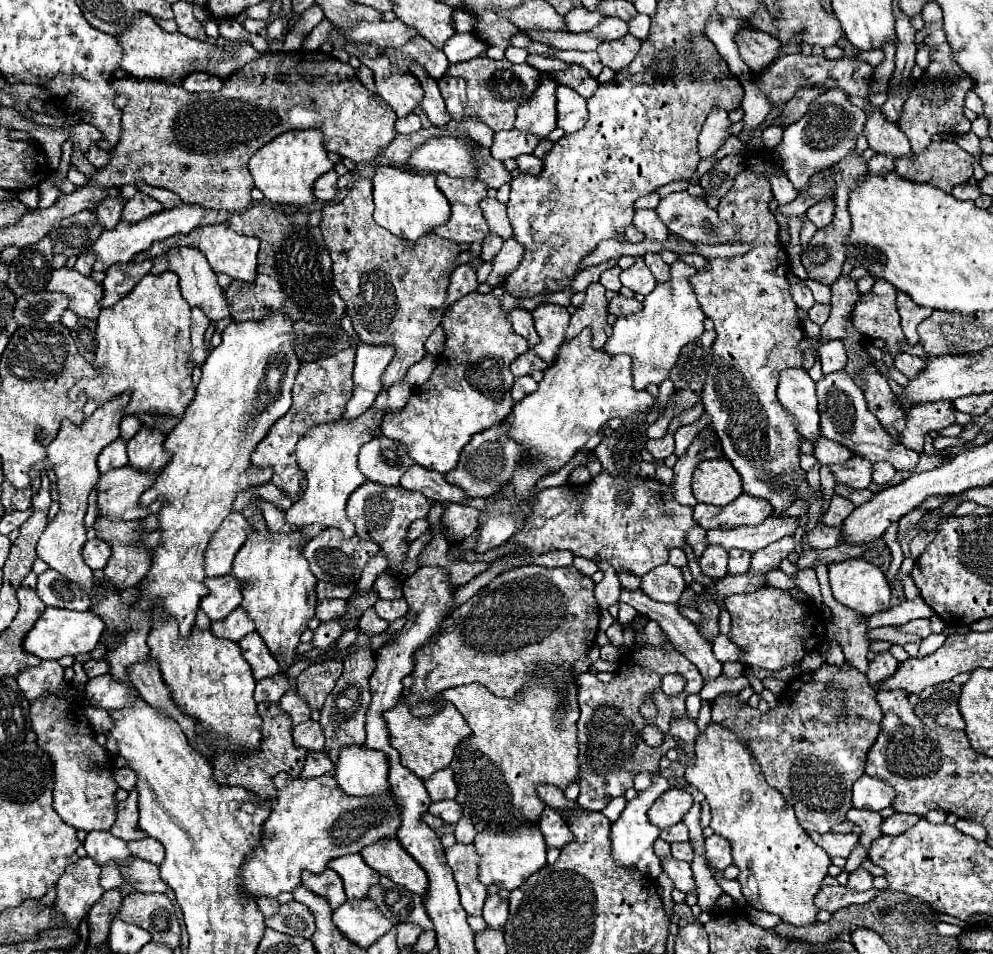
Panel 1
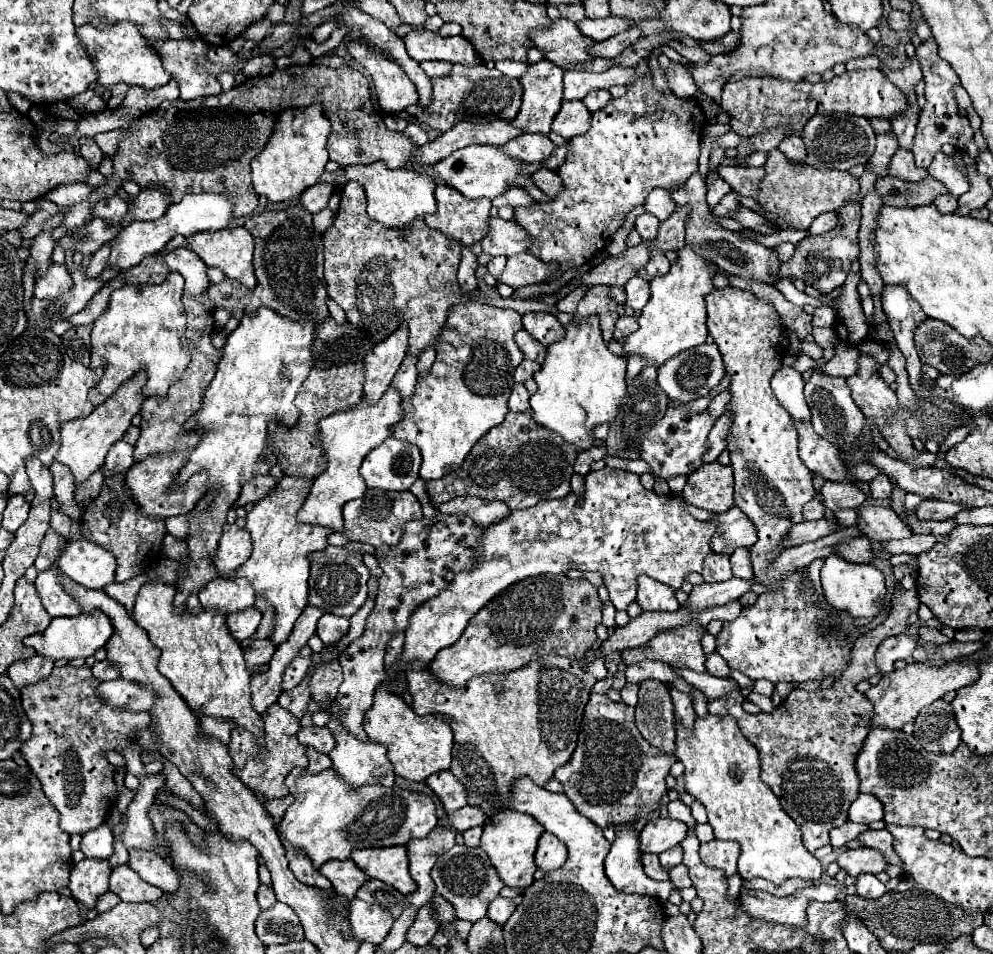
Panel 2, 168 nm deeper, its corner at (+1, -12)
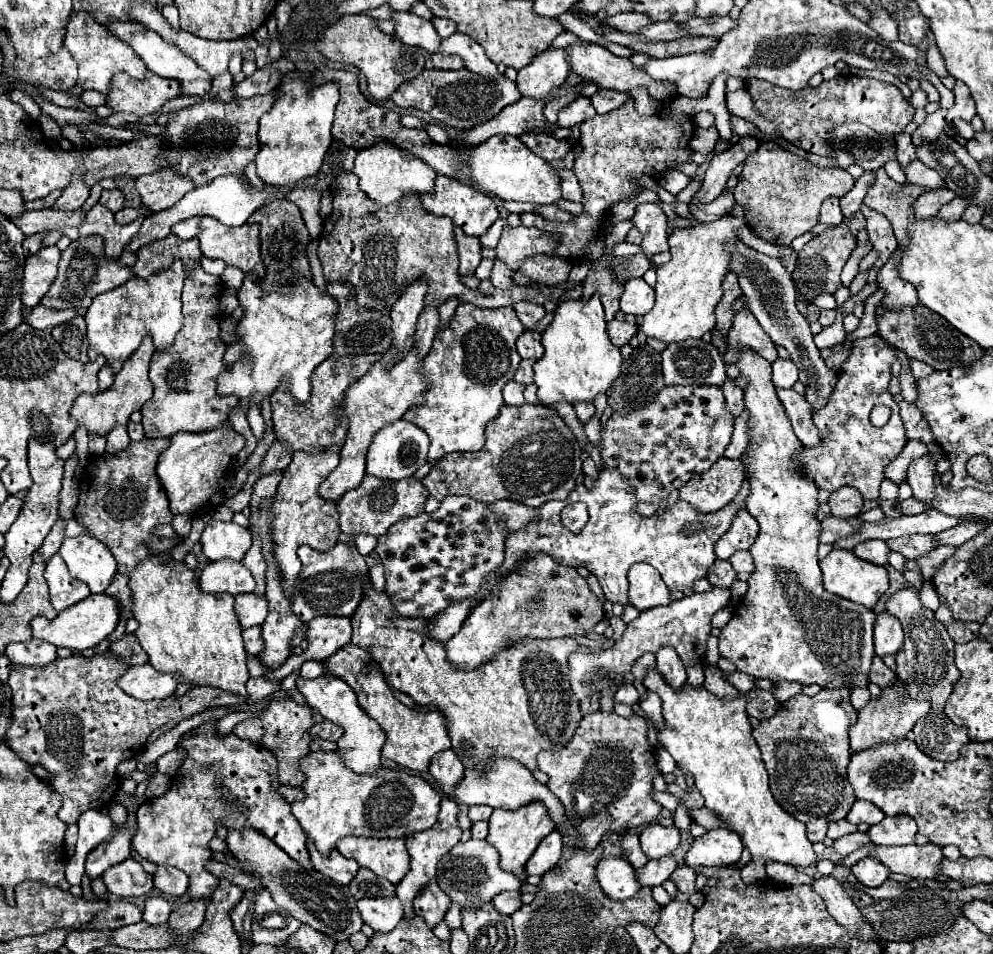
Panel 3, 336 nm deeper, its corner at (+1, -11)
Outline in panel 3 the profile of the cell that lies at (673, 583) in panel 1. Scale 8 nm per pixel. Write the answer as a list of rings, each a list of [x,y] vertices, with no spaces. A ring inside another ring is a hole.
[[[635,563],[629,569],[629,603],[639,611],[671,603],[669,589],[657,569],[647,563]]]

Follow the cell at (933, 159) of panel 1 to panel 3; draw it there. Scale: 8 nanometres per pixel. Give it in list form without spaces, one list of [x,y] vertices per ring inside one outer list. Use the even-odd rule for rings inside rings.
[[[883,169],[873,171],[873,175],[875,175],[875,181],[869,187],[863,203],[873,211],[883,213],[891,221],[899,245],[905,245],[909,243],[908,226],[915,221],[911,203],[925,189],[915,185],[899,185]]]

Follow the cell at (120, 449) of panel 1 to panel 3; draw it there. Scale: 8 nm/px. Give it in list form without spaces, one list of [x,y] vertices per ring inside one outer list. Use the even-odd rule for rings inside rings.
[[[113,427],[109,435],[105,435],[105,439],[107,439],[107,453],[119,453],[131,441],[127,435],[127,427]]]

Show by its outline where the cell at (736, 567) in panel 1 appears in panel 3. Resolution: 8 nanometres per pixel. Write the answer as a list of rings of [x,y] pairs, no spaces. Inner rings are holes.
[[[737,551],[729,561],[731,561],[731,565],[735,567],[737,577],[739,577],[741,581],[747,581],[747,579],[751,577],[751,573],[755,571],[753,557],[751,557],[751,553],[749,553],[749,551]]]

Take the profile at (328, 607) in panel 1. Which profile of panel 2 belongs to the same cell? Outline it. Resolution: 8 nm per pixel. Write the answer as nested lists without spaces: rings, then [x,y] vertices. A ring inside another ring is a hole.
[[[325,614],[317,624],[317,636],[323,640],[323,644],[335,644],[347,634],[347,630],[349,630],[349,618],[345,616]]]

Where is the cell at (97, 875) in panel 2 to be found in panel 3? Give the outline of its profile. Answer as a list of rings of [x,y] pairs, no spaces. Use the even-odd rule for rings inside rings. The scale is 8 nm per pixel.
[[[127,817],[123,827],[115,827],[113,837],[109,841],[101,843],[99,847],[95,847],[87,855],[85,873],[89,875],[89,879],[101,877],[107,867],[117,865],[117,863],[125,861],[131,855],[131,839],[133,839],[135,827],[137,827],[135,821],[131,817]]]

